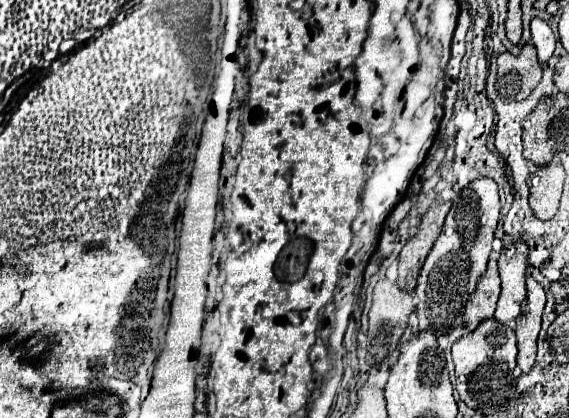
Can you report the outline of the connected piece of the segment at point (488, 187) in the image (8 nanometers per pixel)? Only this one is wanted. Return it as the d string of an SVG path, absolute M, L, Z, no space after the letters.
M490 177L474 179L460 197L454 201L440 237L428 253L416 285L416 311L420 319L420 331L432 329L434 333L448 333L456 321L462 321L464 305L474 293L480 275L486 271L488 255L492 251L492 239L500 215L498 185Z

